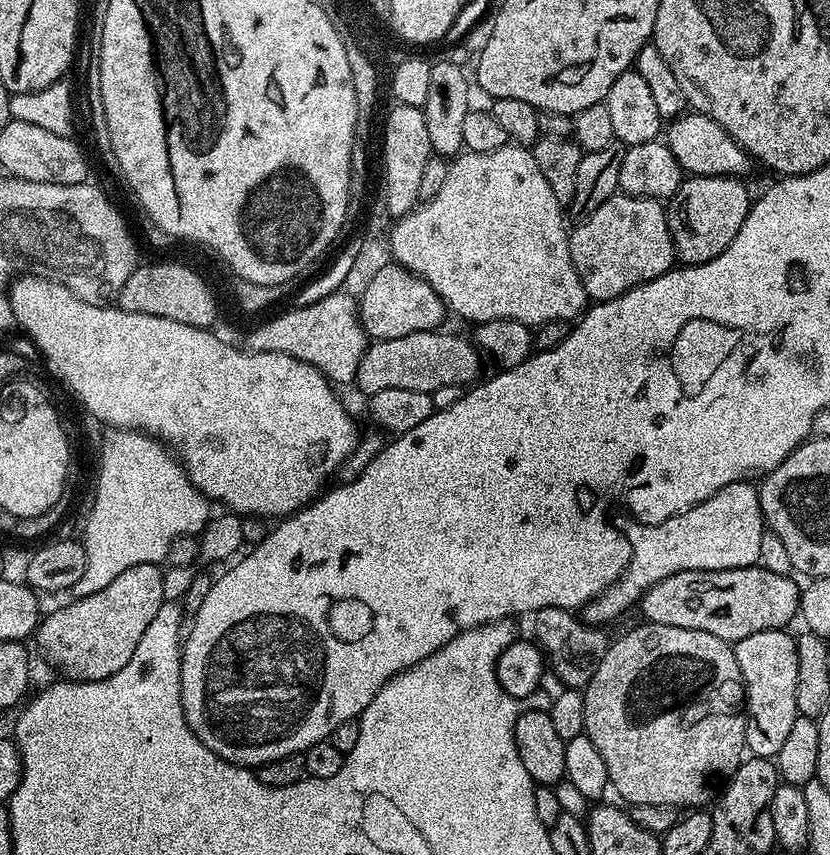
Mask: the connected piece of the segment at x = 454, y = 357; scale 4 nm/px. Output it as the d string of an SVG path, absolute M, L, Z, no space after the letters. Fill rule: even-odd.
M444 331L415 332L402 338L372 340L361 355L355 387L360 387L363 395L369 397L378 394L378 390L422 390L431 394L441 386L468 386L479 381L482 376L480 349L469 337L467 340L464 336Z

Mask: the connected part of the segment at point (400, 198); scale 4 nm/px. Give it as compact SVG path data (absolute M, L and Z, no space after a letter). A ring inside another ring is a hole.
M405 104L392 106L388 112L388 121L384 124L382 149L388 154L387 165L382 169L384 204L392 218L399 218L417 207L420 200L418 182L422 179L422 166L426 166L428 157L433 155L430 134L426 134L426 118L423 111Z

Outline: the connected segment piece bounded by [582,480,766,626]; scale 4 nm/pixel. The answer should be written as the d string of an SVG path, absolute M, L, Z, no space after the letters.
M735 480L730 486L722 486L722 490L706 502L666 518L661 524L643 525L639 530L641 532L631 533L632 557L624 573L605 592L584 605L585 625L608 626L631 604L638 603L644 592L651 588L653 591L666 578L679 572L713 572L759 565L766 525L757 485Z

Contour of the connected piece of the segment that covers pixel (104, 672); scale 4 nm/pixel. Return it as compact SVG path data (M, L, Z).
M140 563L124 570L105 589L43 615L34 633L43 660L75 683L102 681L124 669L151 619L166 602L163 573L157 564Z

